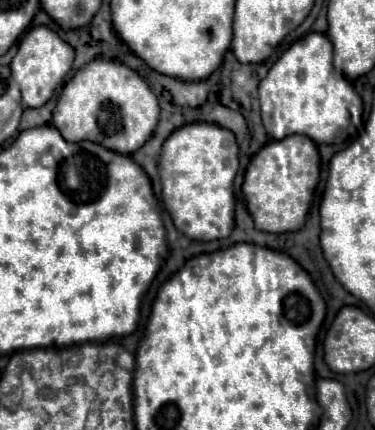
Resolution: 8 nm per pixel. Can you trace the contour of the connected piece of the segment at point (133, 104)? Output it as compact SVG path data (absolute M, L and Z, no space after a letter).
M96 58L82 66L62 88L52 112L52 126L60 130L64 140L98 142L108 150L132 154L154 132L160 106L148 84L122 62Z

